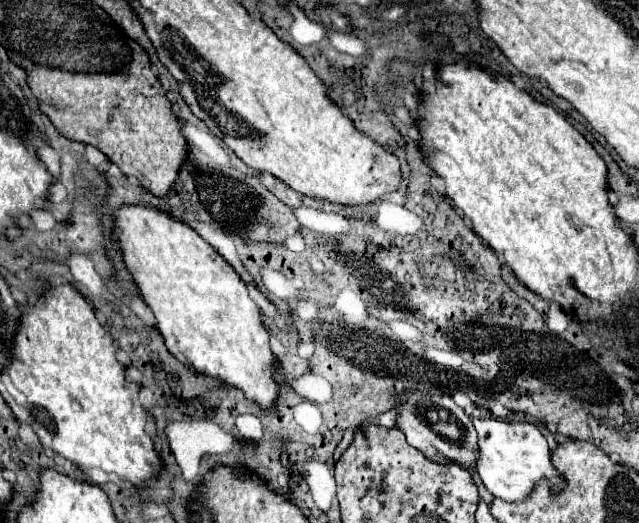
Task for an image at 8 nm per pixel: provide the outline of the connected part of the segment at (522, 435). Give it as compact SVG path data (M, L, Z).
M473 419L473 425L479 435L479 457L477 473L485 487L505 501L525 501L535 483L545 479L549 481L549 491L559 495L565 487L565 479L551 461L551 449L541 431L531 423L505 423L497 419Z

